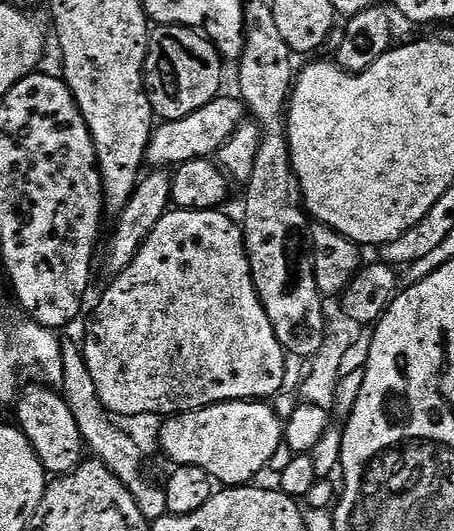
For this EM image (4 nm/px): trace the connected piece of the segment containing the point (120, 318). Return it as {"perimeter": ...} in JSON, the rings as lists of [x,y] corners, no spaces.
{"perimeter":[[[182,209],[168,210],[167,214],[157,221],[153,233],[145,237],[141,249],[129,261],[124,271],[118,272],[115,279],[103,291],[95,312],[90,312],[87,329],[81,348],[85,365],[96,385],[97,397],[101,405],[112,416],[117,415],[159,415],[170,417],[181,415],[184,411],[196,411],[202,407],[212,407],[214,403],[232,403],[233,401],[267,401],[283,387],[283,378],[287,375],[288,356],[283,346],[277,341],[277,333],[273,333],[273,325],[269,325],[269,317],[259,300],[257,289],[253,285],[251,266],[247,250],[243,244],[243,228],[226,215],[226,210],[212,209],[210,211],[185,211]]]}

